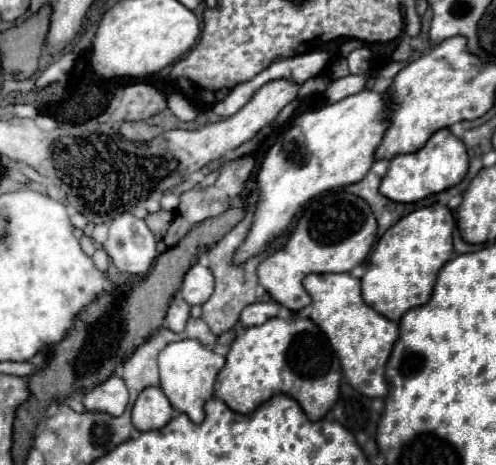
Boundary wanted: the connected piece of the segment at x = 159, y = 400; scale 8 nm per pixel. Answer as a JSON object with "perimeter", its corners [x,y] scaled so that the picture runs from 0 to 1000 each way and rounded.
{"perimeter":[[[296,832],[284,841],[268,871],[268,914],[280,927],[325,923],[353,892],[341,858],[321,832]]]}

